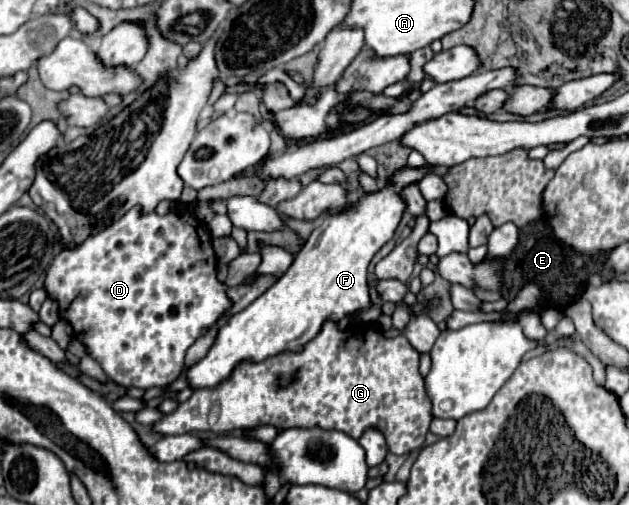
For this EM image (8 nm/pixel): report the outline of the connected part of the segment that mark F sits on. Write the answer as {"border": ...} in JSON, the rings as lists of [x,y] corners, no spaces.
{"border":[[[402,166],[390,174],[384,186],[376,192],[362,192],[360,198],[346,210],[328,214],[322,224],[312,230],[286,274],[274,286],[270,286],[270,290],[258,296],[246,310],[234,314],[218,332],[210,352],[188,370],[186,378],[190,386],[216,386],[230,376],[232,368],[240,360],[260,362],[286,350],[302,350],[302,346],[318,334],[326,320],[338,322],[348,314],[370,308],[366,286],[368,264],[374,254],[394,236],[402,214],[406,212],[402,190],[410,184],[418,184],[430,172],[436,172],[436,168]]]}

